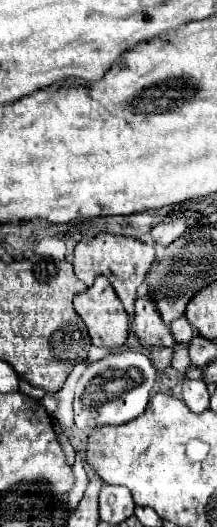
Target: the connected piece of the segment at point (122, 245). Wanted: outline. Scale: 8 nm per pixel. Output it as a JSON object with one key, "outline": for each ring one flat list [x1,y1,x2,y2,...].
{"outline":[[98,234,96,238,88,242,78,242,74,248,74,272,76,276,86,284,94,284,94,276,106,276,110,284,114,286,118,298,122,300,126,312,130,314,130,322,134,316,134,302,136,302,136,292,140,284,144,282,146,272,150,270,152,262,156,258,156,252,150,244,144,244,136,238,126,238,126,236,114,236,114,234]]}

